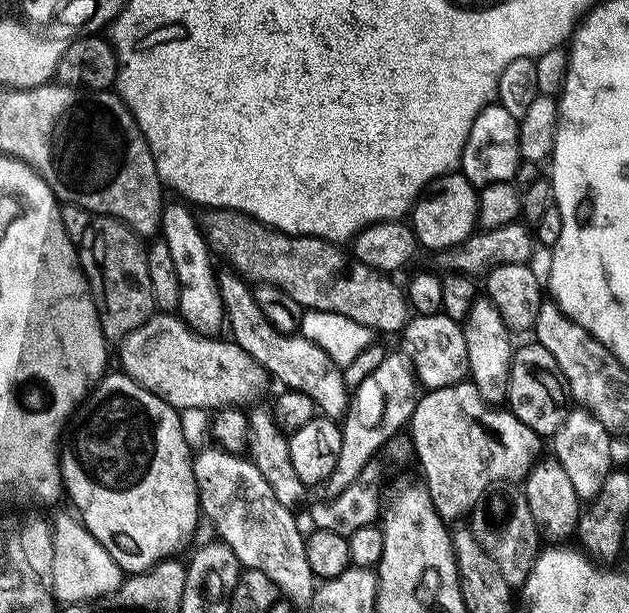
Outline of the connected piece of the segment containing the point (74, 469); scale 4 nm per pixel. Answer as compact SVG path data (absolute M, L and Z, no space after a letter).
M107 372L94 383L88 397L82 405L74 411L65 431L64 437L60 442L60 457L58 463L62 469L62 484L64 487L65 497L70 497L70 502L75 506L77 517L82 525L108 548L108 556L116 560L116 564L127 575L144 574L151 570L157 562L164 562L175 557L174 554L190 537L194 534L194 529L198 526L198 514L200 507L198 504L198 485L194 475L194 459L192 449L186 443L186 430L182 427L183 415L173 407L169 406L160 396L153 395L147 388L141 387L136 380L132 379L123 372Z

